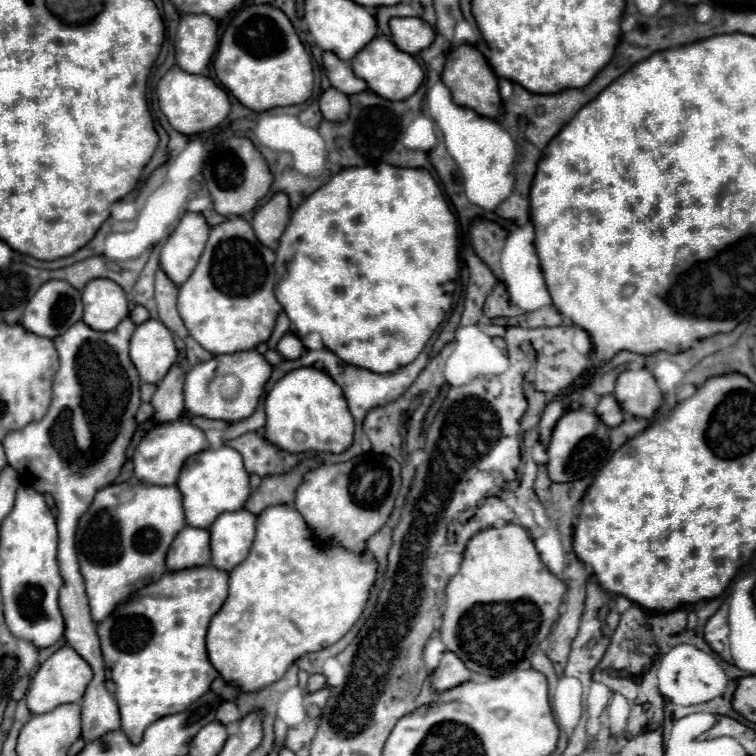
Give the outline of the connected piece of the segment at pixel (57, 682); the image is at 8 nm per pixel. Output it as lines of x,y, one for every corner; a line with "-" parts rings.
62,646
46,662
42,662
38,672
34,674
30,688
26,692
28,710
32,714
46,714
46,712
52,712
60,704
76,702
84,696
84,690
90,680
92,680
92,672
90,672
90,666
86,664
86,660
82,660
82,656
78,656
78,652
74,652
74,648

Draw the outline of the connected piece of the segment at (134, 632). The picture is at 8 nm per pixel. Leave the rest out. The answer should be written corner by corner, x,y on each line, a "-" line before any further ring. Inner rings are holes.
212,564
188,568
180,572
166,572
160,580
136,592
130,600
122,602
104,622
98,624
104,662
110,668
116,684
116,702
122,716
122,730
132,742
138,742
144,730
162,716
186,710
194,700
208,692
218,672
206,656
206,628
210,618
220,610
228,596
228,574
218,572

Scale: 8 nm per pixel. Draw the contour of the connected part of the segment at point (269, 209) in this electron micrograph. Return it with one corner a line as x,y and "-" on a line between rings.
278,192
270,202
266,202
264,206
260,206
252,218
252,228
254,234
258,236
258,240
270,248
276,250
278,248
278,240
288,224
290,218
290,204
288,204
288,196

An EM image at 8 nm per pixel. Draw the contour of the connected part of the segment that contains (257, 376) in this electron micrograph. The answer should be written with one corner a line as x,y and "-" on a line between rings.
256,350
236,352
214,356
208,362
202,362
188,370
184,382
184,406
192,414
210,418
210,420
224,420
224,422
240,422
254,414
258,400
264,392
264,384
270,378
270,364
264,360
262,354

